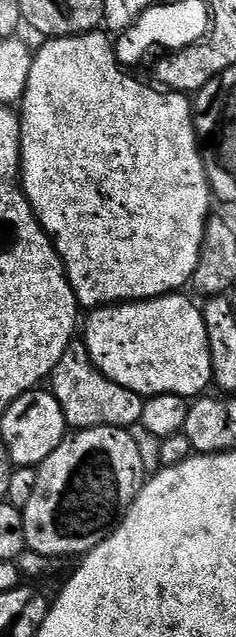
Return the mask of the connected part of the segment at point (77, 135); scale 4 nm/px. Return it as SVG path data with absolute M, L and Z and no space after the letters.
M107 33L76 34L72 38L53 38L45 41L41 50L32 55L30 80L26 80L26 92L18 106L20 116L20 181L24 194L32 205L40 226L48 233L58 256L68 273L68 283L76 293L81 307L115 306L121 302L141 302L174 294L185 289L198 268L204 229L214 210L214 195L208 186L204 161L200 155L201 145L192 123L192 102L189 95L157 88L147 81L139 82L129 71L123 69L117 59L114 42Z

